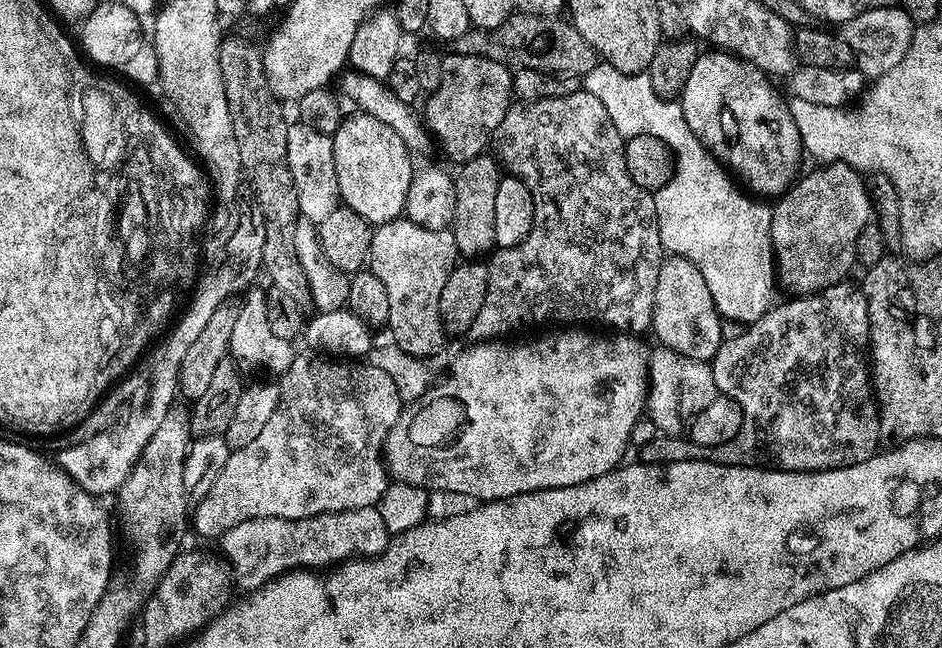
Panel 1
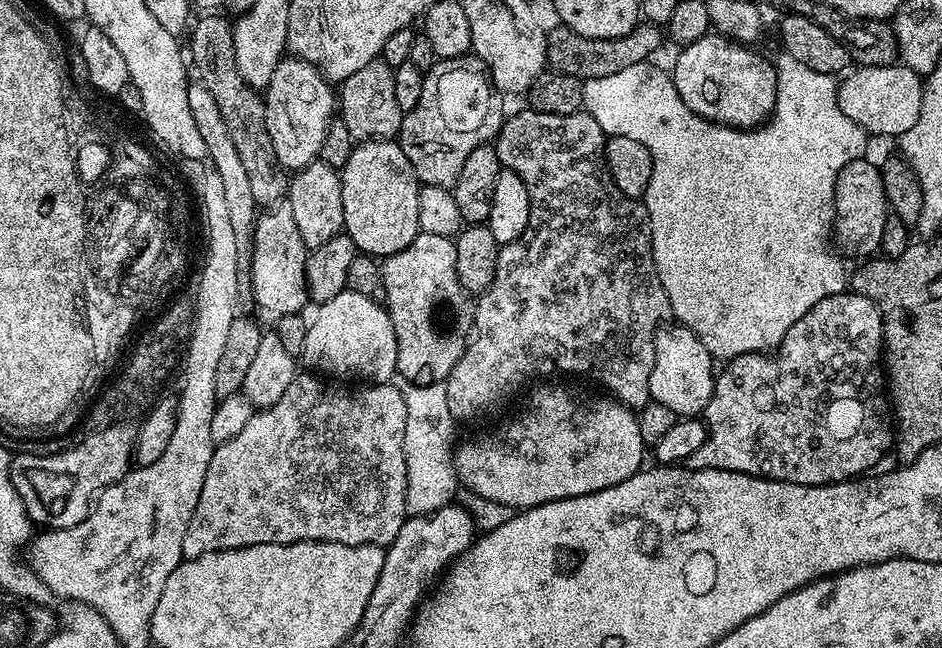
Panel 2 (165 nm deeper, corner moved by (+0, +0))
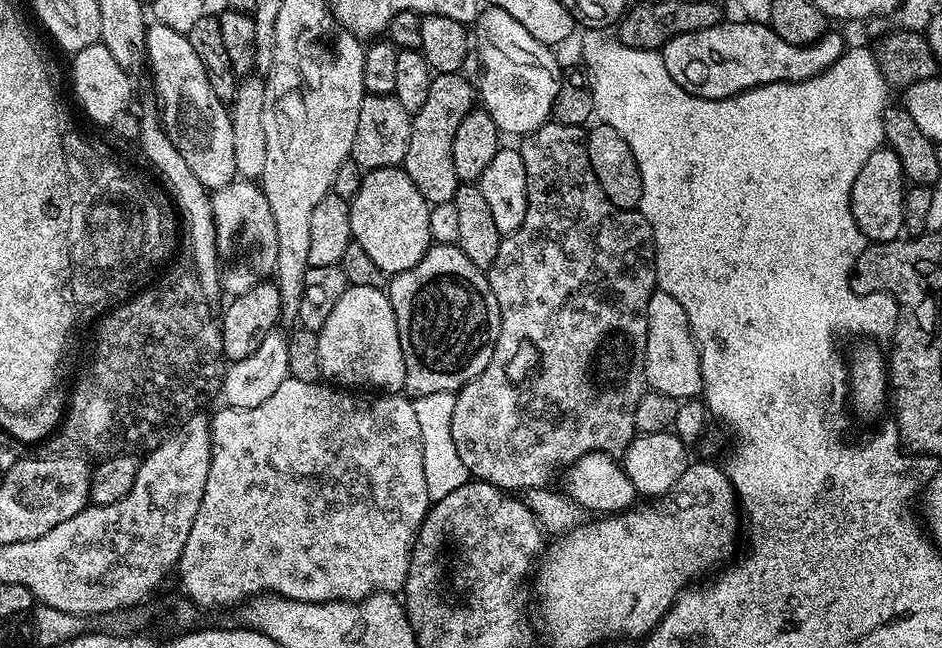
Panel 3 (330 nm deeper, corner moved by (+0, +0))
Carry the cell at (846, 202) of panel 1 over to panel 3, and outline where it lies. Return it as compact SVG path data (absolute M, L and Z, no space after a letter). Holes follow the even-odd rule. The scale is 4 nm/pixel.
M887 146L874 150L870 154L870 158L866 158L866 162L862 166L862 170L852 187L852 213L854 214L854 222L858 222L865 241L885 244L891 240L901 239L904 232L905 191L906 181L904 179L904 171L902 170L902 162L898 162L898 154L894 154L894 150Z

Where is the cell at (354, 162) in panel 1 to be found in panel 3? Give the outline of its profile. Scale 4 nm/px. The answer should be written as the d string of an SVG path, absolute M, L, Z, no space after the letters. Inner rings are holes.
M403 167L365 171L360 178L358 194L354 194L348 206L352 239L370 254L370 258L374 258L374 262L378 262L385 274L410 270L410 266L417 264L433 243L429 207Z

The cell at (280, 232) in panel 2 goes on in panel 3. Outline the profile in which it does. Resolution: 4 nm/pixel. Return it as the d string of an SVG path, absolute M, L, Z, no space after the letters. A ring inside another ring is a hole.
M237 178L231 184L221 184L211 193L212 209L214 210L214 226L216 227L216 249L218 254L223 258L220 270L220 287L229 297L238 294L246 294L246 290L250 290L254 286L265 283L275 273L276 263L278 262L278 226L274 226L274 214L270 214L270 202L266 202L266 194L259 183L253 182L248 178ZM228 236L236 236L236 241L228 248Z

